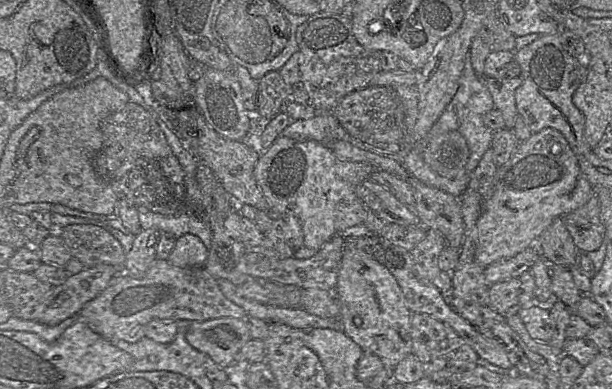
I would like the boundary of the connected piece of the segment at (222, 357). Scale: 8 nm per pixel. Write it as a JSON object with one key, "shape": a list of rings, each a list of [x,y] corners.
{"shape":[[[219,318],[205,322],[193,323],[186,333],[187,342],[198,351],[208,355],[213,362],[225,369],[235,360],[243,360],[240,356],[242,347],[251,340],[250,318]]]}

